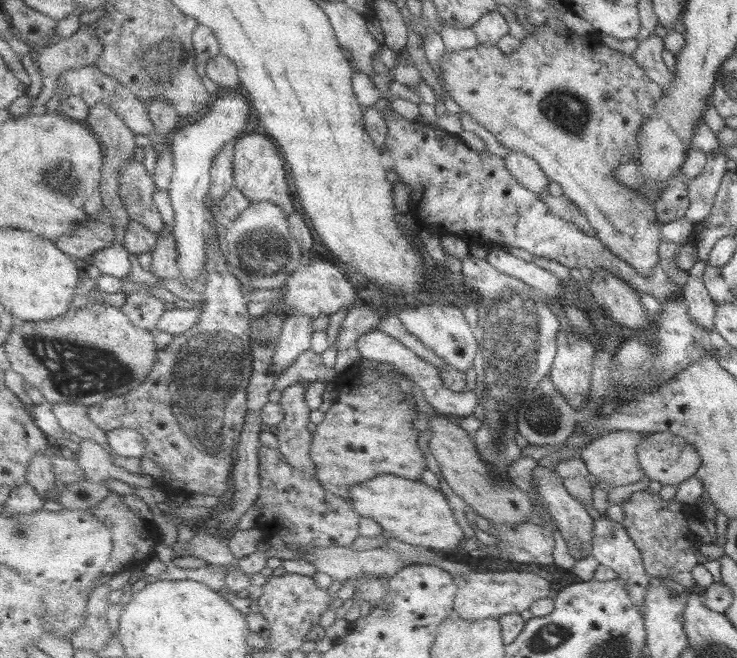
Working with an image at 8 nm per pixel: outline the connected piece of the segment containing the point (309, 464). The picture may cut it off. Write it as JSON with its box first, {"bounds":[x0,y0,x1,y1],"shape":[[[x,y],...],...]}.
{"bounds":[276,382,319,477],"shape":[[[298,382],[284,390],[280,403],[286,410],[286,417],[278,426],[276,435],[287,462],[308,476],[318,477],[319,470],[312,459],[315,433],[308,430],[308,426],[312,424],[312,410],[308,406],[306,395],[307,383]]]}

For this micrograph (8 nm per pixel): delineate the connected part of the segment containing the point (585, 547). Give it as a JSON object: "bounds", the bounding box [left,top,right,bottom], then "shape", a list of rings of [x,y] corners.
{"bounds":[535,466,594,560],"shape":[[[539,466],[535,472],[535,482],[537,482],[537,489],[549,505],[550,513],[552,513],[552,516],[558,522],[562,535],[566,538],[566,542],[568,542],[570,554],[576,560],[590,556],[594,536],[594,518],[588,514],[584,505],[568,490],[568,487],[565,485],[565,479],[556,469]]]}

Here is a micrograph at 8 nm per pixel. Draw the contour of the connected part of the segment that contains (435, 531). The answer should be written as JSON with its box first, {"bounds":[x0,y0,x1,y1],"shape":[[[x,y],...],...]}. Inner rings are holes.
{"bounds":[349,474,466,553],"shape":[[[395,474],[380,475],[371,481],[363,482],[356,485],[351,490],[351,498],[349,501],[355,506],[356,512],[361,518],[374,518],[376,522],[382,524],[384,532],[392,534],[393,538],[409,542],[418,546],[427,546],[432,550],[438,550],[441,553],[450,553],[455,550],[466,540],[466,532],[460,526],[456,512],[452,508],[452,504],[448,502],[448,498],[444,496],[441,489],[431,487],[420,481],[413,481]]]}

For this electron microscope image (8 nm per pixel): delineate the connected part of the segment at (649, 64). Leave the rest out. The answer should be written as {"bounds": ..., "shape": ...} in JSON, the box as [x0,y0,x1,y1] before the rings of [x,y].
{"bounds":[632,32,675,90],"shape":[[[655,32],[650,33],[648,40],[639,40],[632,59],[652,82],[659,84],[662,90],[668,90],[675,76],[662,60],[663,45],[664,40],[658,38]]]}

